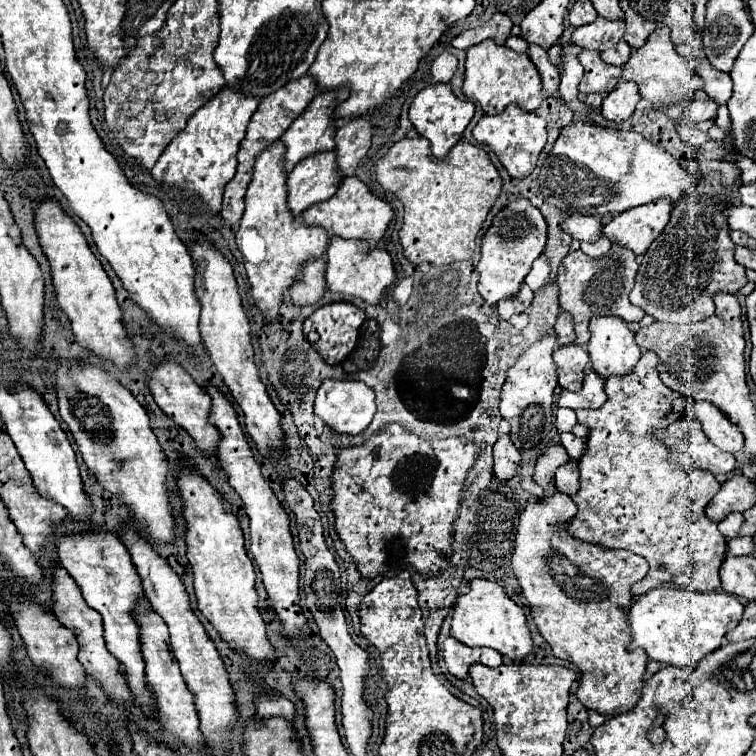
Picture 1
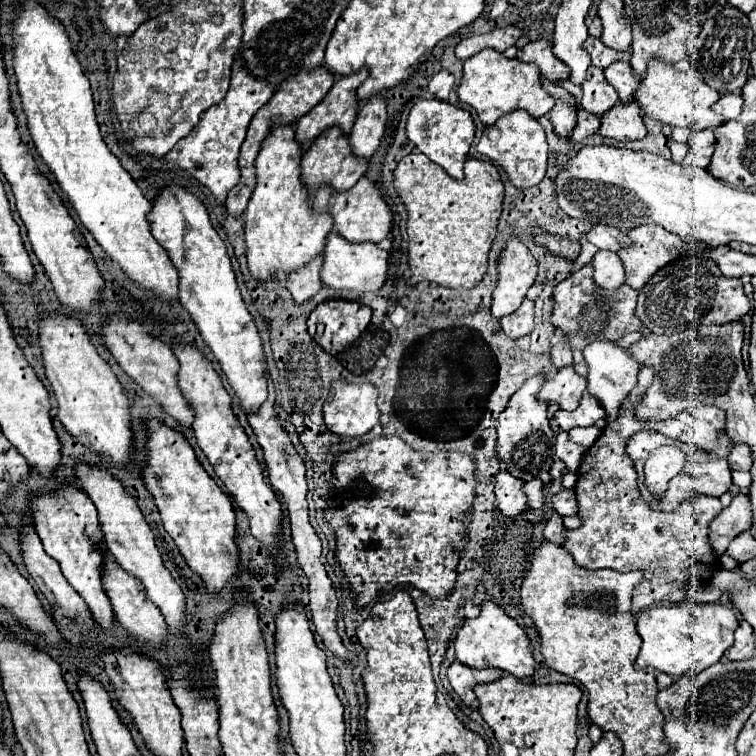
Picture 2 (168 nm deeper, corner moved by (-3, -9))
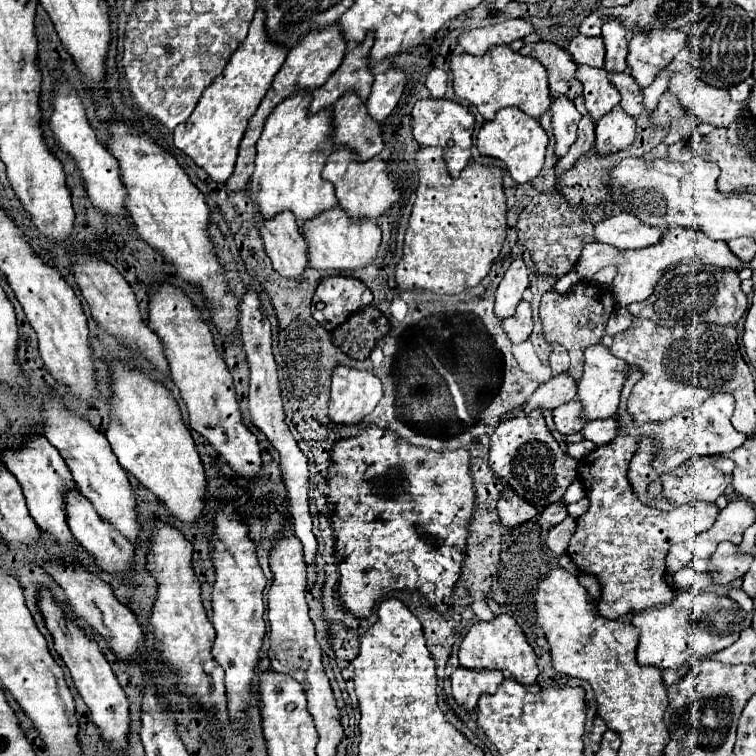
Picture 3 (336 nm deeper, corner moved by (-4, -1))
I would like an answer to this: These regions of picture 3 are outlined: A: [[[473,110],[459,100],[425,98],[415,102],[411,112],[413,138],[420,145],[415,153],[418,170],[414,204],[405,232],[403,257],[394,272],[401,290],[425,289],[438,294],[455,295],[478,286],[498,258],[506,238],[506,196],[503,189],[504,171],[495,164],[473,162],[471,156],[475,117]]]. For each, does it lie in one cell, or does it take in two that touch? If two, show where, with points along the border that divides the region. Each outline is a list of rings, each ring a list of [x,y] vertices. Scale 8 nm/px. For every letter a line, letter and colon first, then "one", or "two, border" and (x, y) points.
A: two, border (420, 147), (437, 146), (441, 150), (447, 172), (452, 176), (458, 176), (471, 160)

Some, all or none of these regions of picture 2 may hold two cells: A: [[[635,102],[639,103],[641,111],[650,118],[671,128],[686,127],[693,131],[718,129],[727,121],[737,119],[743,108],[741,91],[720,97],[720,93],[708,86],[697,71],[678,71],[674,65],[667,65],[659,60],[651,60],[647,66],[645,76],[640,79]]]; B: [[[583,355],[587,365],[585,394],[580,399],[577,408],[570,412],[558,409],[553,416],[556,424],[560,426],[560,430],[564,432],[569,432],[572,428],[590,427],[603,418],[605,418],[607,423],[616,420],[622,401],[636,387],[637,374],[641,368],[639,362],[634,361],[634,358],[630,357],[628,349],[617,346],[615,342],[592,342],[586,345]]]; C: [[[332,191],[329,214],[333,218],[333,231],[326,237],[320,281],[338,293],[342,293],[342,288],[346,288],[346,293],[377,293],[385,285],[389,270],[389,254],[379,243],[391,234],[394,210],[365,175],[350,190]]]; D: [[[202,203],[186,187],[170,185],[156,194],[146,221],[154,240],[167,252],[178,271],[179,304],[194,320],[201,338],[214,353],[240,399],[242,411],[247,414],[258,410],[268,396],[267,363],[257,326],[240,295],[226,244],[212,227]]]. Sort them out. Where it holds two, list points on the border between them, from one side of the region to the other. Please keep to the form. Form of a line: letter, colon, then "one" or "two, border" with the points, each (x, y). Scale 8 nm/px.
A: two, border (721, 97), (712, 106), (712, 109), (719, 113), (726, 121)
B: two, border (585, 393), (597, 402), (602, 408), (605, 417)
C: two, border (333, 231), (339, 233), (348, 241), (374, 241), (378, 243)
D: one

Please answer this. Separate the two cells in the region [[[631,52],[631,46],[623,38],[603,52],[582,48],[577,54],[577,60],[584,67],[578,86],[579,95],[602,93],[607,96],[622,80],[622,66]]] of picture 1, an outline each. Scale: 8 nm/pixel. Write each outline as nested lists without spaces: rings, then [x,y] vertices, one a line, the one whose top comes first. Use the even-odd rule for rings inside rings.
[[[621,38],[621,41],[612,45],[611,49],[600,52],[600,56],[604,63],[622,67],[624,62],[627,62],[628,58],[631,56],[631,52],[631,46],[629,46],[627,41]]]
[[[582,48],[577,54],[577,60],[584,67],[578,86],[579,95],[602,93],[607,96],[622,80],[622,67],[604,63],[598,51]]]

